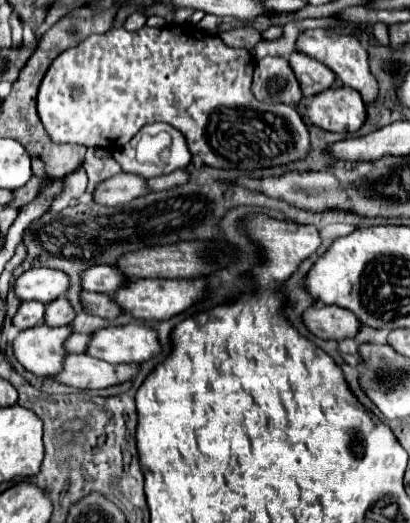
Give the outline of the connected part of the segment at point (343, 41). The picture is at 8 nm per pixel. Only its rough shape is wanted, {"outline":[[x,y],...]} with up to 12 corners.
{"outline":[[307,29],[295,51],[327,65],[365,103],[377,97],[355,37]]}

